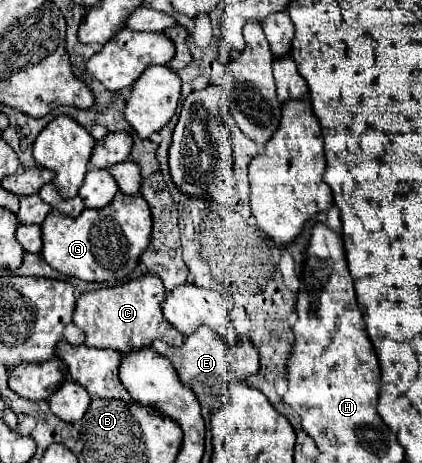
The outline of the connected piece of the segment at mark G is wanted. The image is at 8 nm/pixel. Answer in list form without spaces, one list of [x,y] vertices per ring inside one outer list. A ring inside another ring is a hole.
[[[93,168],[93,170],[87,172],[87,176],[85,176],[85,180],[83,180],[83,186],[79,188],[79,196],[83,198],[87,210],[83,210],[83,214],[77,216],[77,218],[69,218],[69,216],[65,216],[65,214],[61,214],[61,212],[57,212],[57,210],[51,210],[49,218],[45,218],[45,222],[43,222],[43,226],[41,226],[41,230],[43,230],[43,250],[41,250],[41,254],[43,254],[43,258],[47,260],[47,264],[53,266],[53,270],[57,270],[57,272],[61,272],[61,274],[67,274],[67,276],[75,276],[75,278],[79,278],[79,280],[87,280],[87,282],[119,282],[119,280],[123,280],[129,272],[133,272],[133,268],[139,264],[139,256],[143,254],[145,246],[149,246],[149,238],[151,238],[151,212],[149,212],[147,202],[145,202],[141,196],[127,196],[127,194],[121,194],[121,192],[117,194],[117,192],[119,192],[119,186],[117,186],[117,182],[113,180],[113,176],[109,174],[109,170]],[[115,194],[117,194],[117,210],[113,210],[111,206],[107,206],[107,204],[115,198]]]

